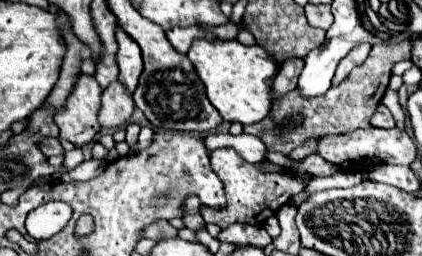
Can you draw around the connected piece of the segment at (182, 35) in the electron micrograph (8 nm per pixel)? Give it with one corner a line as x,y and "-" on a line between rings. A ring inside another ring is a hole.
191,26
191,28
171,28
171,30
167,32
167,38
173,42
175,50
181,50
181,52
187,54
187,50
189,50
191,44
193,44
193,40
205,38
205,40
209,40
209,42
215,42
217,36
215,36
215,34
209,34
209,32
205,32
205,30
199,30
199,28
195,28
195,26

